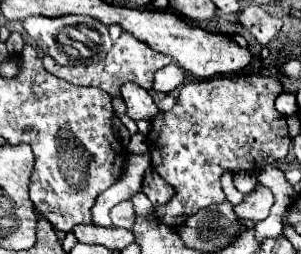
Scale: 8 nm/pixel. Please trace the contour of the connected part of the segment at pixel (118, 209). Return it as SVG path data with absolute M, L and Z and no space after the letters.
M120 202L120 204L116 204L110 210L110 218L112 218L114 226L128 228L132 232L132 228L134 228L134 208L132 208L132 202Z

